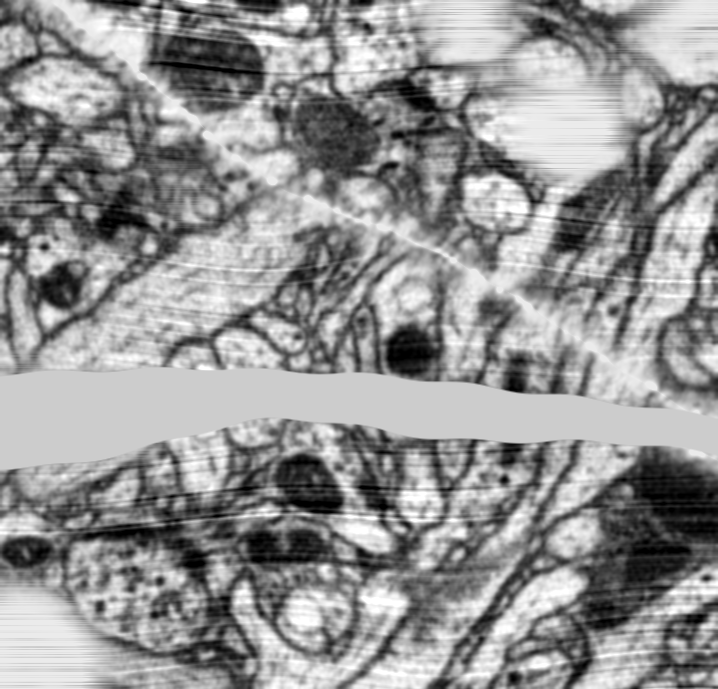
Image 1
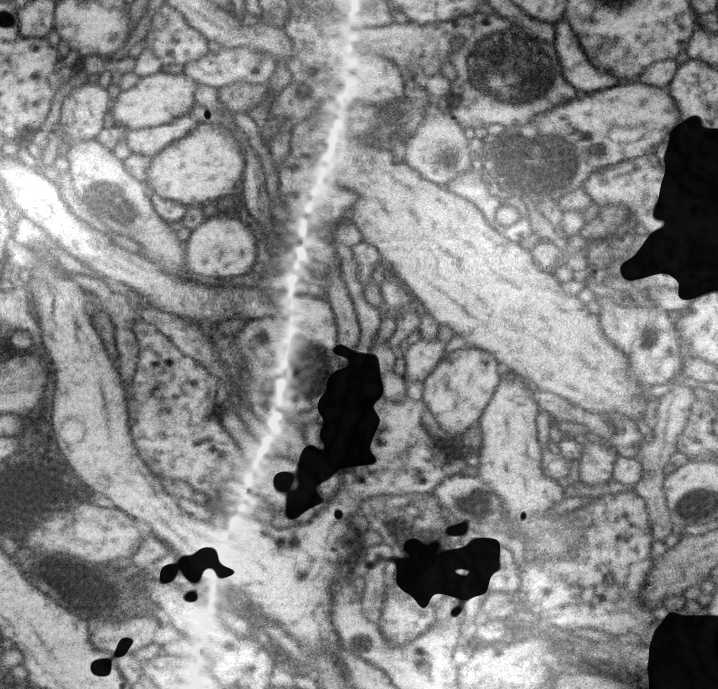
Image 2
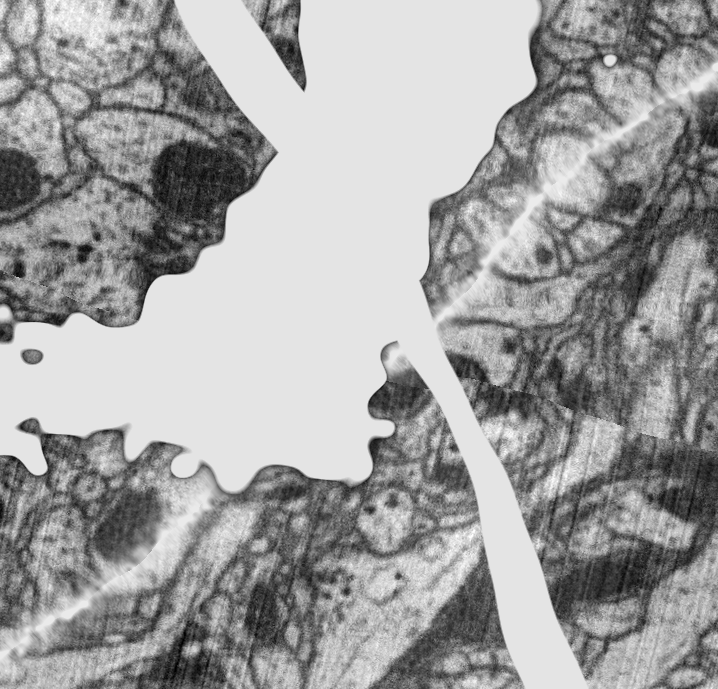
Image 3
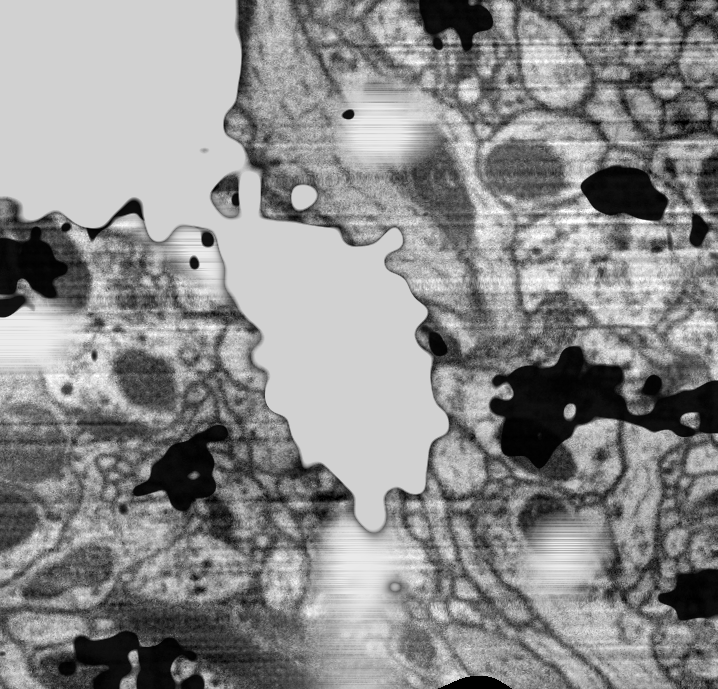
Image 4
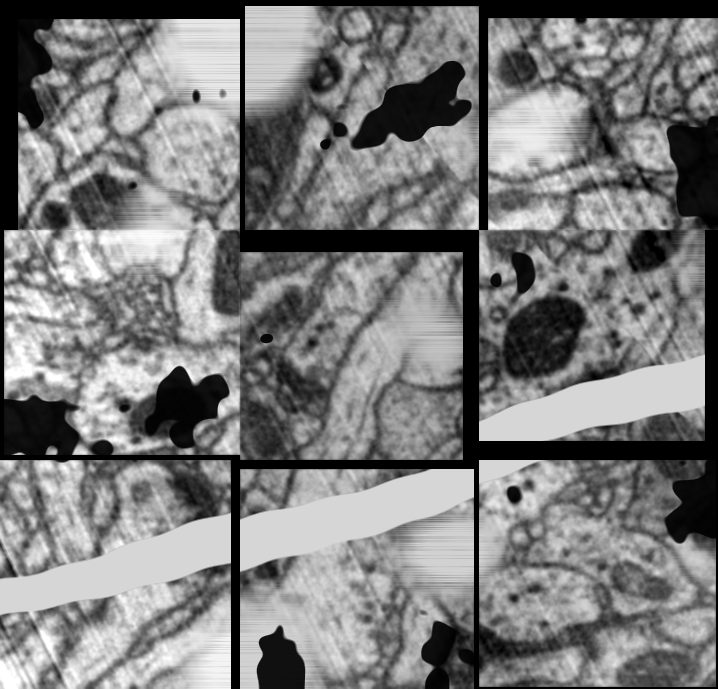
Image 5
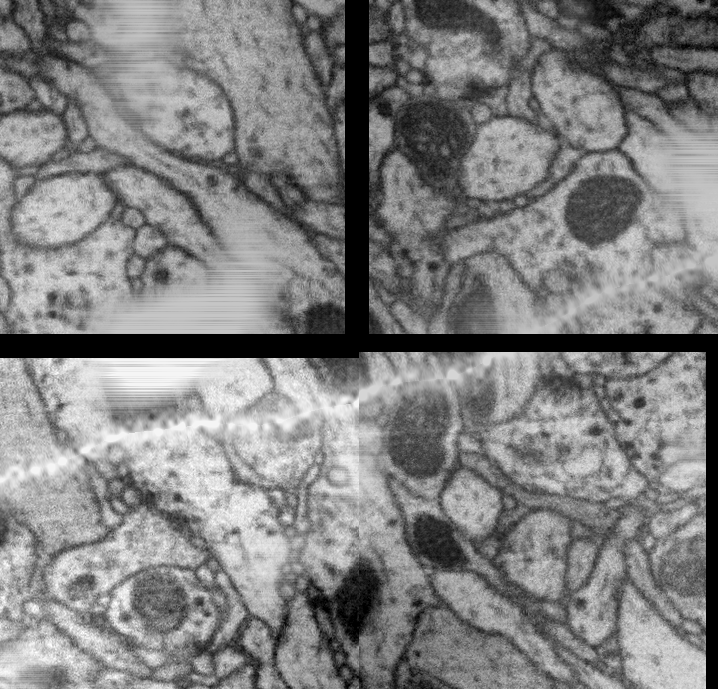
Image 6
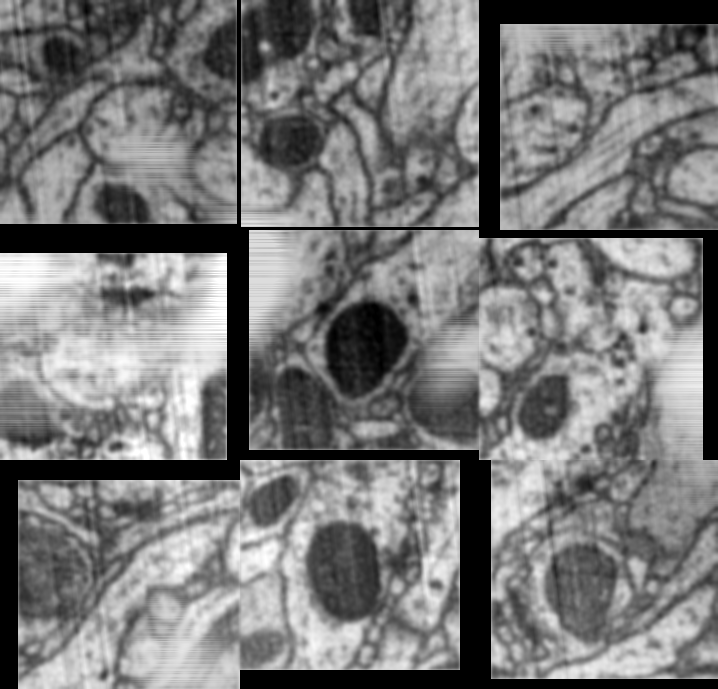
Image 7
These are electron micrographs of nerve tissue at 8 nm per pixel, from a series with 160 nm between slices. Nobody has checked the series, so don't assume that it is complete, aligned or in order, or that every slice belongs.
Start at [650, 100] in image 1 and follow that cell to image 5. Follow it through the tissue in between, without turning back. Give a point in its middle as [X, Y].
[698, 29]

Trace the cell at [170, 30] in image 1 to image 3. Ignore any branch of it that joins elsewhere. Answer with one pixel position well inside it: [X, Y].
[146, 92]

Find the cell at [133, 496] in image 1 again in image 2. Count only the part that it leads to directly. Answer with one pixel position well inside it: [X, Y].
[597, 464]

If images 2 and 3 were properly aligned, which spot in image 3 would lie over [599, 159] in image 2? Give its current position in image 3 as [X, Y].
[135, 176]

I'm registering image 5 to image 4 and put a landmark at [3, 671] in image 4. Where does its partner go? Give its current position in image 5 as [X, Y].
[705, 672]

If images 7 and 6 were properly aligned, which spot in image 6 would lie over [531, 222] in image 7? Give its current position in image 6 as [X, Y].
[182, 191]

